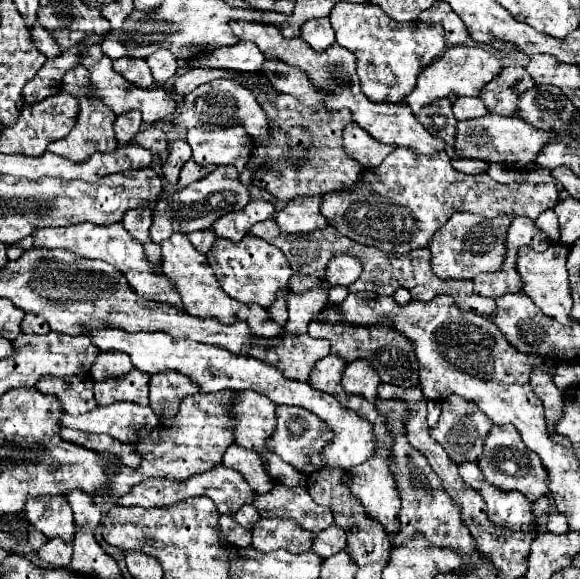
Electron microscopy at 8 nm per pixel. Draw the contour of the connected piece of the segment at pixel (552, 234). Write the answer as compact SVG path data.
M548 209L546 213L542 213L542 217L536 219L536 227L542 229L550 241L558 241L560 239L560 231L558 231L558 219L556 219L556 213L552 209Z

